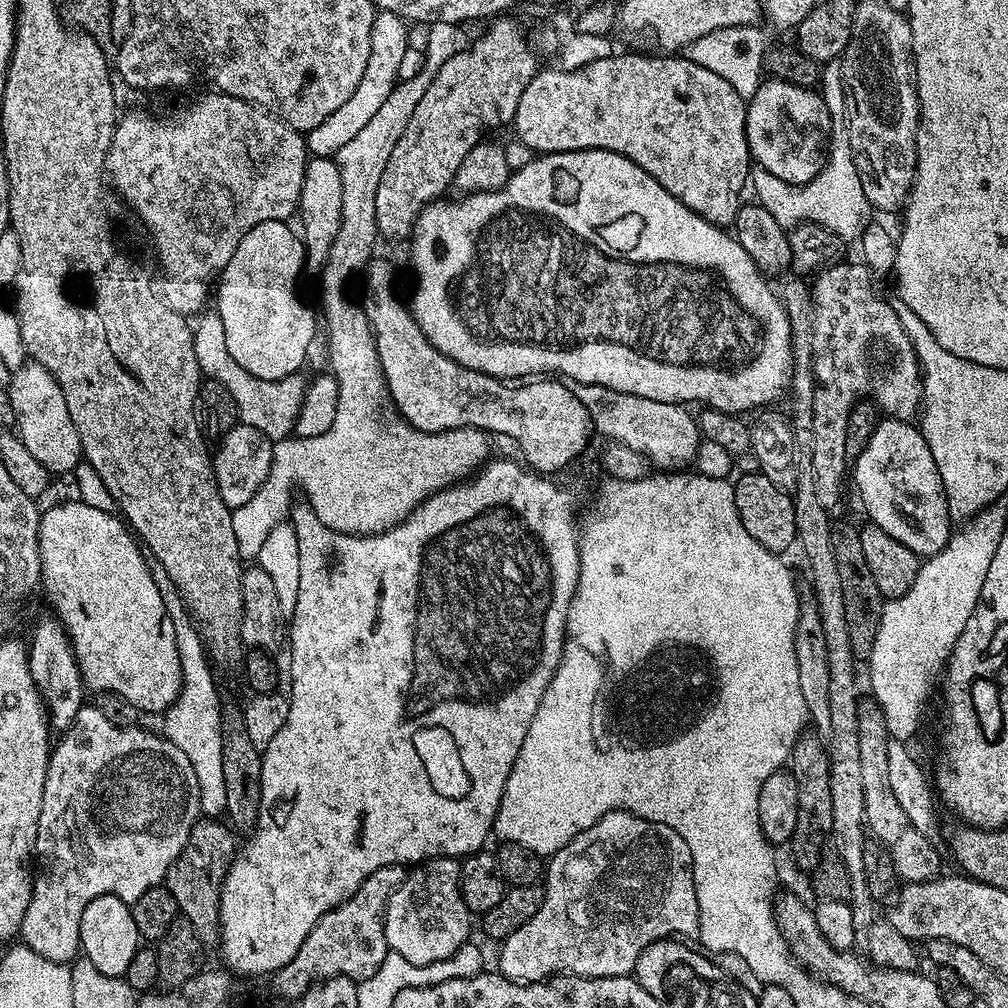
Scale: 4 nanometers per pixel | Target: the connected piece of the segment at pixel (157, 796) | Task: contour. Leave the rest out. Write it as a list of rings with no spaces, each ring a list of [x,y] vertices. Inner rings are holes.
[[[85,706],[78,710],[78,718],[70,727],[62,733],[60,740],[55,741],[48,757],[48,769],[46,770],[46,786],[42,790],[42,814],[38,814],[38,834],[36,835],[36,850],[34,853],[34,879],[32,882],[32,897],[30,906],[26,906],[26,918],[22,918],[18,936],[23,943],[28,945],[30,950],[42,954],[44,958],[50,958],[59,964],[68,964],[77,959],[80,947],[80,923],[82,922],[82,910],[94,898],[102,894],[110,894],[122,898],[131,906],[146,890],[159,888],[165,883],[170,866],[182,854],[186,846],[186,838],[190,838],[190,830],[201,819],[200,811],[200,791],[198,790],[198,777],[194,775],[194,766],[178,746],[174,746],[163,735],[155,736],[152,732],[147,732],[143,726],[133,726],[123,728],[114,726],[114,722],[102,714],[94,706]]]

